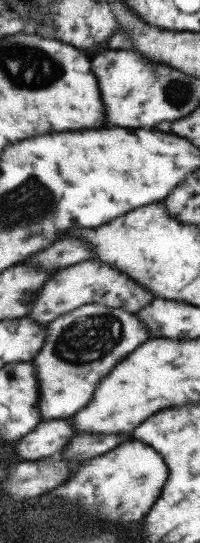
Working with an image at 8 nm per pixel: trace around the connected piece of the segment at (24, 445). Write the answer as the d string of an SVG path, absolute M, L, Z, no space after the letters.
M47 420L39 422L29 434L25 434L17 444L17 456L23 460L39 460L59 452L67 440L73 436L71 420Z

